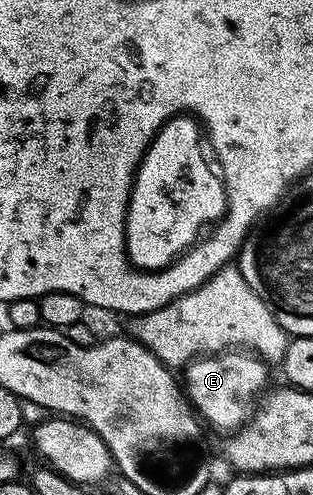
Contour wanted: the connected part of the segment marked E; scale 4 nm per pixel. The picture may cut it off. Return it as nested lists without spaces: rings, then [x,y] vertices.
[[[225,351],[196,358],[183,370],[182,385],[193,410],[205,422],[208,420],[216,429],[236,431],[248,421],[258,398],[269,388],[268,372],[269,366],[251,351]]]

